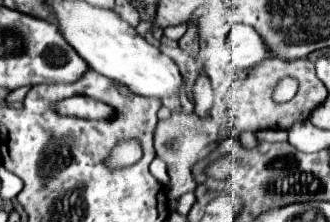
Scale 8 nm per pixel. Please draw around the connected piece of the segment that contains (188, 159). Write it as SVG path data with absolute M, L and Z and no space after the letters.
M214 109L208 119L200 119L194 113L188 113L188 115L174 113L170 119L158 121L158 127L154 133L154 149L156 149L156 155L168 165L168 175L170 175L168 193L174 199L196 189L192 167L200 159L208 157L218 147L218 143L222 143L222 137L220 137L220 123L222 121L226 121L226 113L222 109Z

